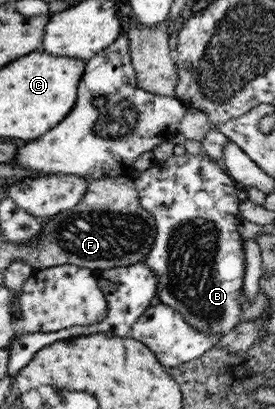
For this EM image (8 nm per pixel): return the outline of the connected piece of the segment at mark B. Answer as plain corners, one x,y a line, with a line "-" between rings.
171,155
160,167
152,166
151,168
140,172
137,178
133,178
134,185
138,189
138,196
141,198
141,204
154,215
157,222
158,235
155,236
154,247
151,248
150,254
144,259
144,265
150,267
151,270
157,274
157,300
158,303
169,305
171,308
178,310
182,313
182,317
194,326
196,329
204,333
215,333
220,335
220,338
227,332
233,330
237,326
237,317
241,315
241,289
243,289
243,271
245,271
245,255
243,255
243,239
241,235
237,235
239,231
239,197
237,197
237,189
235,183
229,179
229,174
225,175
223,169
213,163
213,159
205,155

